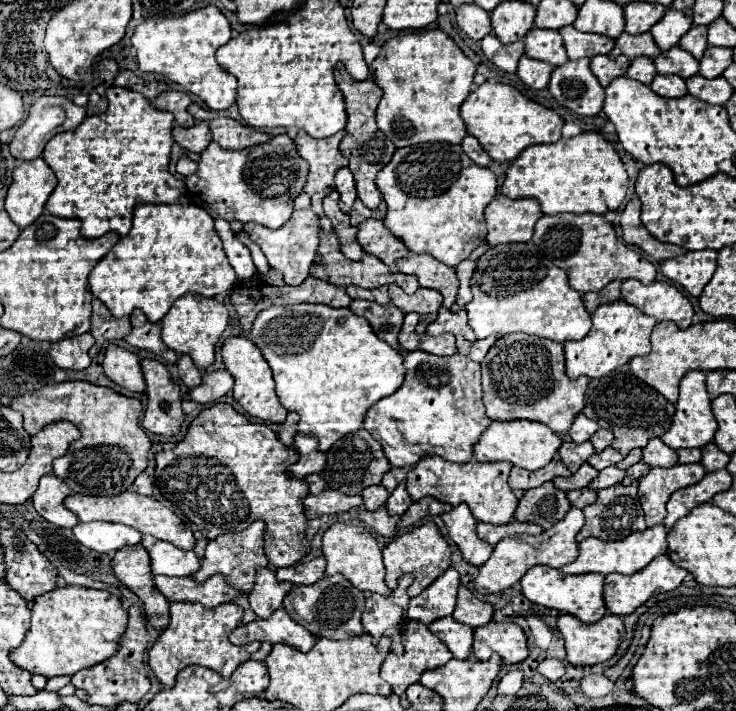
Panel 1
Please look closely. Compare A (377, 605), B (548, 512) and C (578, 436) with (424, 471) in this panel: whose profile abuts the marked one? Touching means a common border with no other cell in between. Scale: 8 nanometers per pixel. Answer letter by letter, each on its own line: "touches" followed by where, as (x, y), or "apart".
A: apart
B: touches (515, 509)
C: apart

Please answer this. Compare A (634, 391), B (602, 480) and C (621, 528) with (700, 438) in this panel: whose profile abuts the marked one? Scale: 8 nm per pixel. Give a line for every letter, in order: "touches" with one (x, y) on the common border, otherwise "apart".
A: touches (671, 420)
B: apart
C: apart

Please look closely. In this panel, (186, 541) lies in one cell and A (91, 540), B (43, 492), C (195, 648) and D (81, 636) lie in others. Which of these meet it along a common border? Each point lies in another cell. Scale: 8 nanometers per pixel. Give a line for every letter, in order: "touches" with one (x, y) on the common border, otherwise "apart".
A: touches (114, 522)
B: touches (69, 509)
C: apart
D: apart

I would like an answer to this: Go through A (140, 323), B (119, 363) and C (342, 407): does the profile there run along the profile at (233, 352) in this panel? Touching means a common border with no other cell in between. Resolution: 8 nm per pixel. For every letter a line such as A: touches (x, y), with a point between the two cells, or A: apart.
A: apart
B: apart
C: touches (271, 373)

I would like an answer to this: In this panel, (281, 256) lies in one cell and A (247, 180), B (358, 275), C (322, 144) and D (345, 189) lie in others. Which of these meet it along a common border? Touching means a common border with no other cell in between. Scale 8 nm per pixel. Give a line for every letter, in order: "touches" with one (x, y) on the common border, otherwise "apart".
A: touches (270, 227)
B: touches (313, 259)
C: touches (313, 212)
D: apart

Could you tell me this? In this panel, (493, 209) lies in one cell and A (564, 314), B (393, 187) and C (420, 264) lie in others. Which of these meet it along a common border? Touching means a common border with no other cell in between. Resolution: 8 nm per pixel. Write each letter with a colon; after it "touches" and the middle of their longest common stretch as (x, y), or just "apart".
A: touches (510, 242)
B: touches (485, 218)
C: apart

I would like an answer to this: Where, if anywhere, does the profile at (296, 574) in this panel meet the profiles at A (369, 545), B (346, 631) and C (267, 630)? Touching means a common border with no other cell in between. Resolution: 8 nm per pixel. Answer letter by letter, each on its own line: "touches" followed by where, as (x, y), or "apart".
A: touches (325, 563)
B: touches (309, 583)
C: apart

